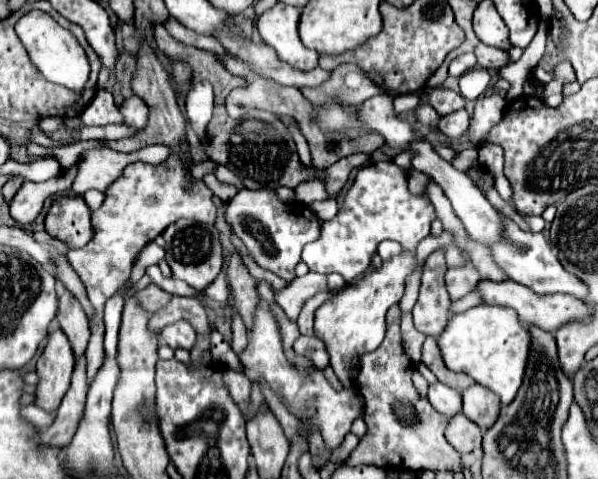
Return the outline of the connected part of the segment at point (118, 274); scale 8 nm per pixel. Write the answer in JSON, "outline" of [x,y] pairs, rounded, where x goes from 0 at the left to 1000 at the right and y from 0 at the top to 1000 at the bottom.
{"outline":[[[278,334],[264,347],[244,338],[214,342],[207,351],[207,363],[177,397],[171,430],[161,443],[154,443],[157,493],[151,509],[114,526],[114,547],[140,589],[147,622],[161,643],[161,660],[151,672],[154,706],[144,731],[144,772],[151,797],[157,793],[164,764],[171,764],[174,756],[174,630],[217,580],[221,551],[234,522],[301,455],[341,468],[358,468],[361,459],[361,430],[355,422],[355,401],[344,392],[344,384],[324,376],[318,384],[318,401],[308,397],[308,384],[308,351],[298,334]]]}

